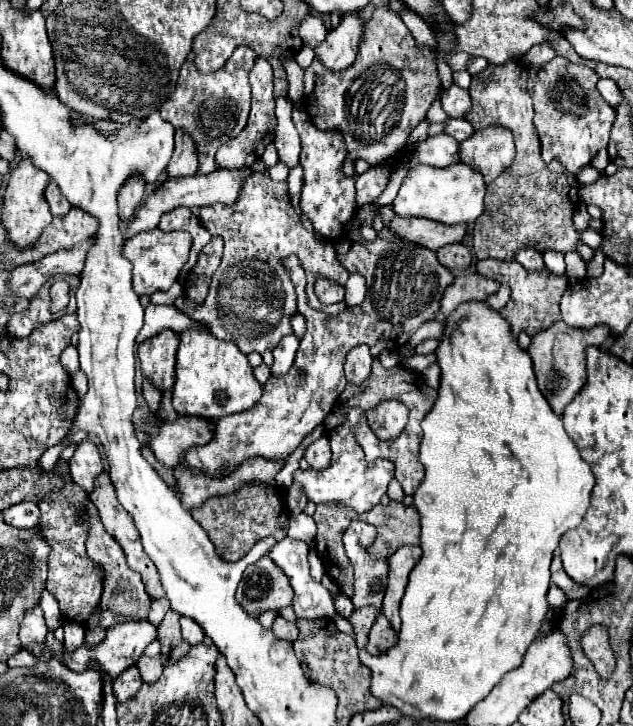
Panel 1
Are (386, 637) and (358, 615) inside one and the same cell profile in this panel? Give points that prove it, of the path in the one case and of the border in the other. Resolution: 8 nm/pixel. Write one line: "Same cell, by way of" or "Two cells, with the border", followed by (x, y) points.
Two cells, with the border (365, 649), (365, 646), (368, 642), (369, 632), (373, 627), (374, 619), (376, 619), (377, 612), (379, 610)

